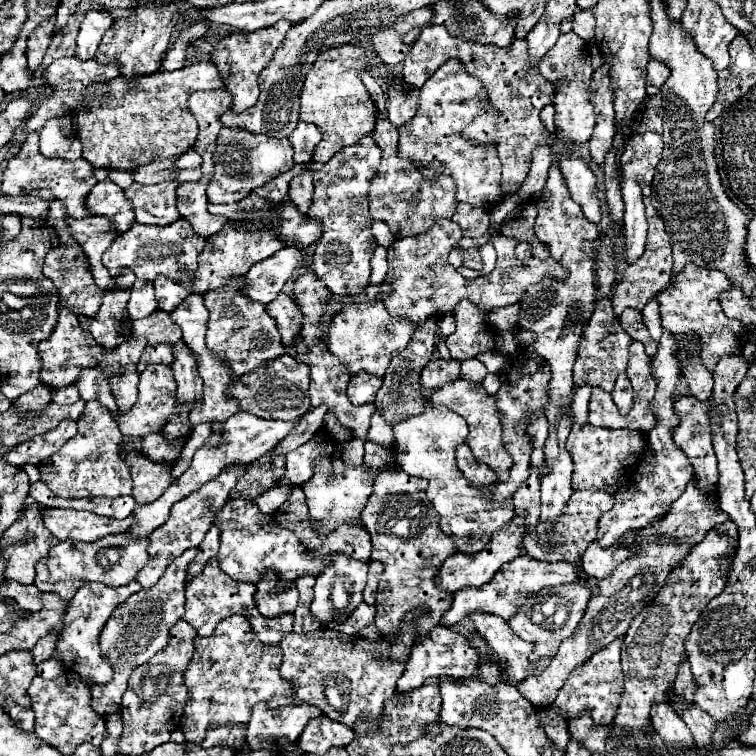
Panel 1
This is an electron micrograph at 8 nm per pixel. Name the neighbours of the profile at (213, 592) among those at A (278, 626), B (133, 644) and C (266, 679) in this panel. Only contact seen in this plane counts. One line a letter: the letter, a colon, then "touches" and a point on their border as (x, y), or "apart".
A: touches (248, 609)
B: touches (184, 601)
C: touches (218, 624)

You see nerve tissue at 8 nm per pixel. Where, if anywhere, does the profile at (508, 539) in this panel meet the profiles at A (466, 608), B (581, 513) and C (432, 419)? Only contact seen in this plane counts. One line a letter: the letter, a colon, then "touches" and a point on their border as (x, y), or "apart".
A: touches (491, 578)
B: touches (522, 539)
C: touches (488, 539)

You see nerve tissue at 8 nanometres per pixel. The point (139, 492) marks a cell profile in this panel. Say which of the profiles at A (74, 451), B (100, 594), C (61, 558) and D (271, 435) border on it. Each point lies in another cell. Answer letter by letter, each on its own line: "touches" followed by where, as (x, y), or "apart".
A: touches (129, 475)
B: apart
C: apart
D: touches (158, 497)

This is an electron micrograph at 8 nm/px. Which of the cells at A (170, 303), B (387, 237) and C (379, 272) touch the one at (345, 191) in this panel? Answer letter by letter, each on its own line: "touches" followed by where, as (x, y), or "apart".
A: apart
B: touches (372, 233)
C: touches (370, 265)

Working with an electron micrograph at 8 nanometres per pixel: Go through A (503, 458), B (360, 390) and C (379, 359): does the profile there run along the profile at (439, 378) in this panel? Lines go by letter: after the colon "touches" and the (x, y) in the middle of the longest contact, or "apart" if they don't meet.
A: touches (447, 384)
B: apart
C: apart

